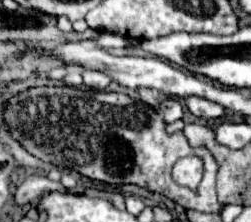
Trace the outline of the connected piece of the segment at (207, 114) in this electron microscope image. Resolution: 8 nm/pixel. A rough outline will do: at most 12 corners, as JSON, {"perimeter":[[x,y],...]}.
{"perimeter":[[187,97],[199,119],[219,119],[225,107],[201,97]]}

